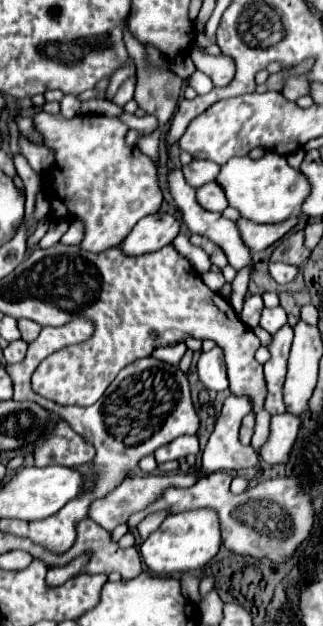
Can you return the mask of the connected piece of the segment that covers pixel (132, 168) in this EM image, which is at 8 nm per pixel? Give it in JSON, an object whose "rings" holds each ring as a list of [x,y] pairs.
{"rings":[[[40,111],[34,115],[34,125],[44,135],[44,145],[56,151],[56,167],[48,171],[48,177],[44,177],[44,193],[48,193],[50,199],[50,213],[54,217],[72,215],[84,221],[86,235],[80,243],[82,249],[90,253],[102,253],[110,247],[118,247],[142,217],[160,209],[162,189],[158,185],[156,165],[137,145],[126,145],[124,137],[128,127],[120,119],[104,115],[78,115],[74,119],[64,119],[62,115],[48,115]]]}

